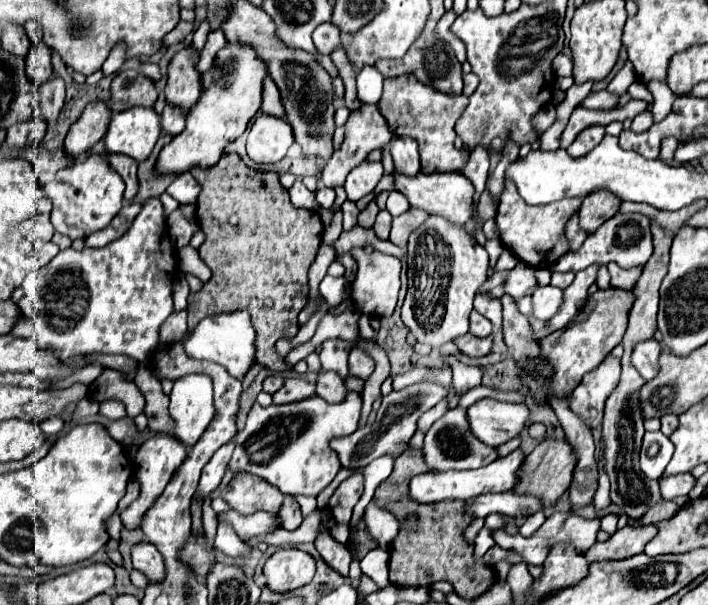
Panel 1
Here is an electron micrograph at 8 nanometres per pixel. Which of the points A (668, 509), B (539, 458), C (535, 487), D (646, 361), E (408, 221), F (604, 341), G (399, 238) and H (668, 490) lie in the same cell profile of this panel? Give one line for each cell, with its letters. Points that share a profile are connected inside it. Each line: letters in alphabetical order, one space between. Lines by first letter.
A
B C
D
E G
F
H

